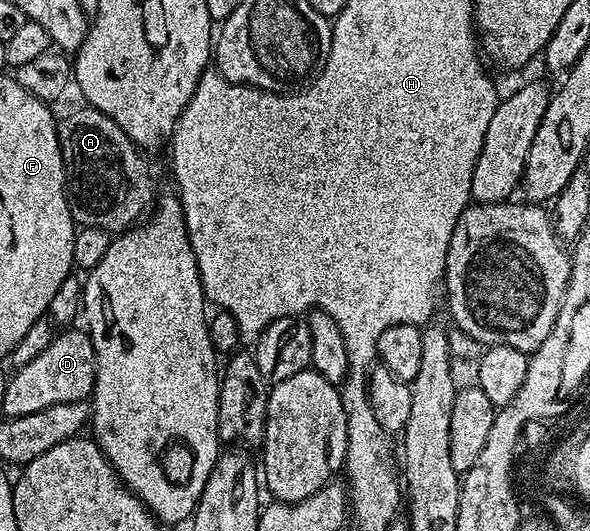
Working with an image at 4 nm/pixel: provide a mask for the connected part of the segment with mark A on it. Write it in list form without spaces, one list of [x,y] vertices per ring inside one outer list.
[[[83,108],[74,110],[69,117],[61,116],[56,126],[68,180],[66,192],[70,215],[77,226],[89,225],[106,229],[113,235],[119,235],[125,229],[133,228],[143,218],[140,216],[144,212],[147,214],[153,208],[152,177],[148,174],[147,163],[144,162],[145,154],[124,134],[122,127],[118,127],[114,119],[110,119],[104,113],[99,113],[96,109]]]

